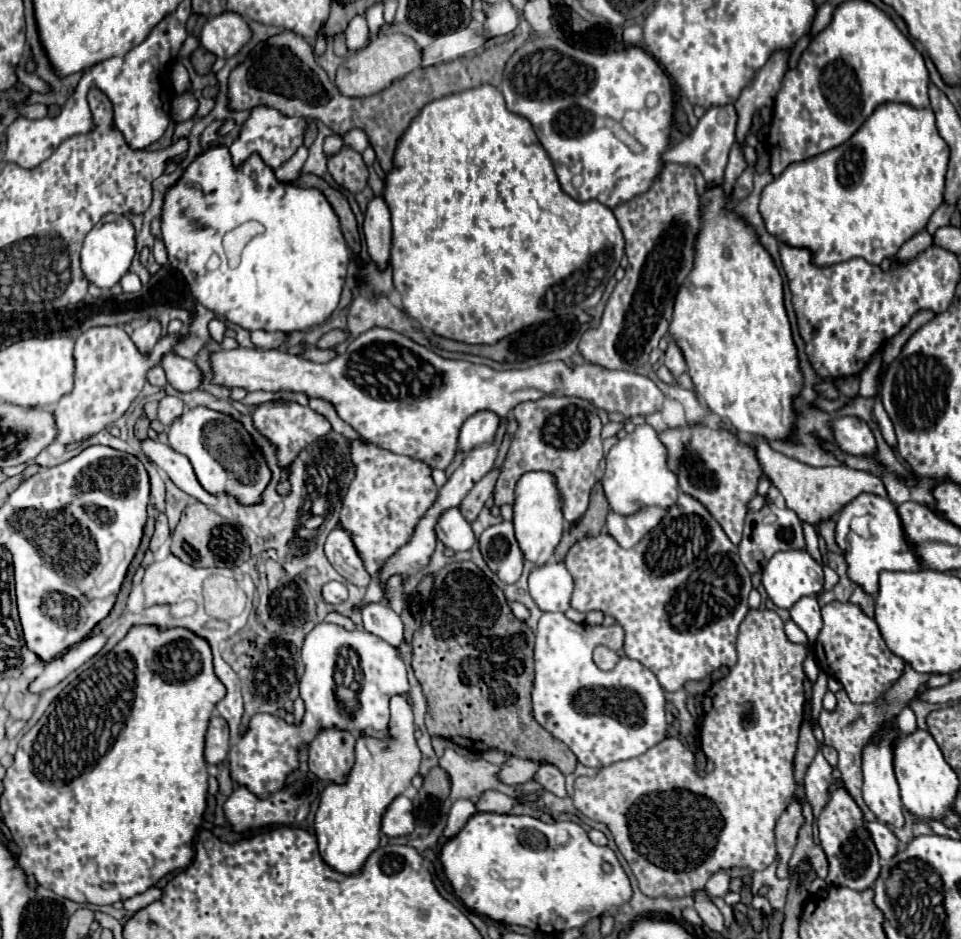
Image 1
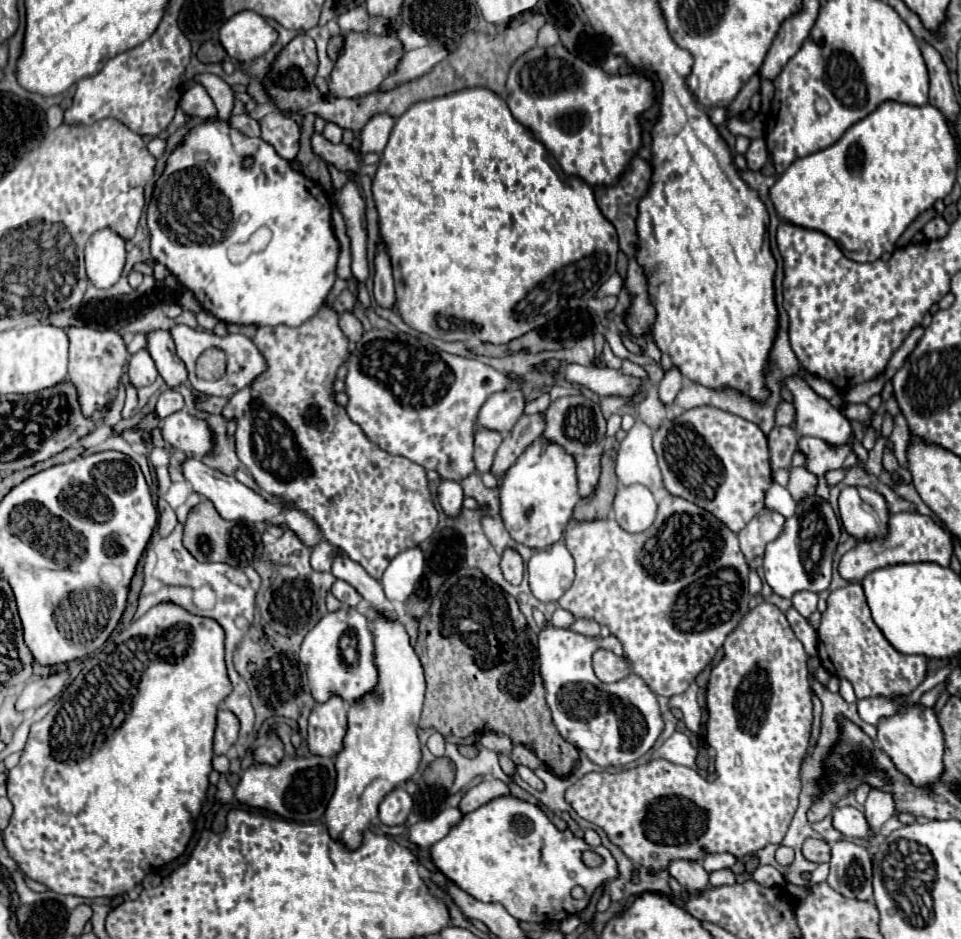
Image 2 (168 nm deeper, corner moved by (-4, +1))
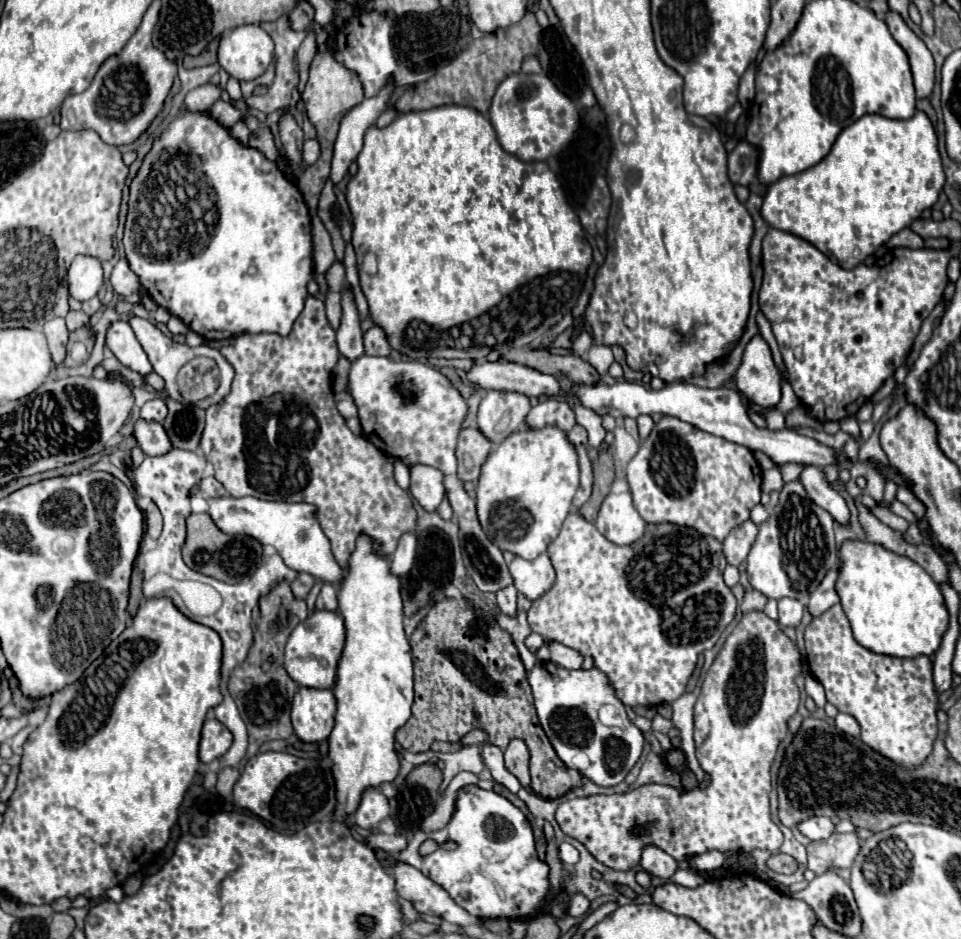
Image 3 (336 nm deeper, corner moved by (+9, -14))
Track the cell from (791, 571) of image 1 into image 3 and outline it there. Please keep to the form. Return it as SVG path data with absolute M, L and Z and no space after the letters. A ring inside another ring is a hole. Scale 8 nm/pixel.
M800 482L784 484L780 492L780 502L772 508L770 518L758 526L760 532L746 558L748 580L752 588L768 598L780 600L788 596L806 604L808 596L826 576L826 570L834 568L838 562L832 526L834 518L810 500ZM782 544L786 544L786 560L782 560Z

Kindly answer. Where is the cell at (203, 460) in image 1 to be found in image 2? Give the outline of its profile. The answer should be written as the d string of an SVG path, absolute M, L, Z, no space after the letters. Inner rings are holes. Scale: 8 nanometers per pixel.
M177 411L175 415L163 419L161 431L169 445L195 457L211 455L215 449L213 429L203 419L193 417L187 411Z

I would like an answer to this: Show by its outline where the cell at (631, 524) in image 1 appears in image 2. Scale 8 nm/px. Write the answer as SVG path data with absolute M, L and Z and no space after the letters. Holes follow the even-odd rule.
M643 485L619 487L613 501L615 521L629 533L643 533L653 525L657 501Z

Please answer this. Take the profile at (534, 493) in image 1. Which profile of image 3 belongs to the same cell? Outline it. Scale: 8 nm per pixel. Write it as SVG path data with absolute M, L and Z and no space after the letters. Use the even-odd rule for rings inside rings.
M522 424L488 454L476 484L476 510L484 534L502 552L534 560L558 536L580 486L580 464L574 444L558 426L532 430Z

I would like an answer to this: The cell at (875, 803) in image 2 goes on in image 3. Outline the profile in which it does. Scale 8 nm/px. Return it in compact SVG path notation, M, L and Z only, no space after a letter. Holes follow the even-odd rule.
M854 832L832 834L826 840L816 840L806 846L808 868L816 874L824 874L830 868L850 868L860 850L860 840Z

